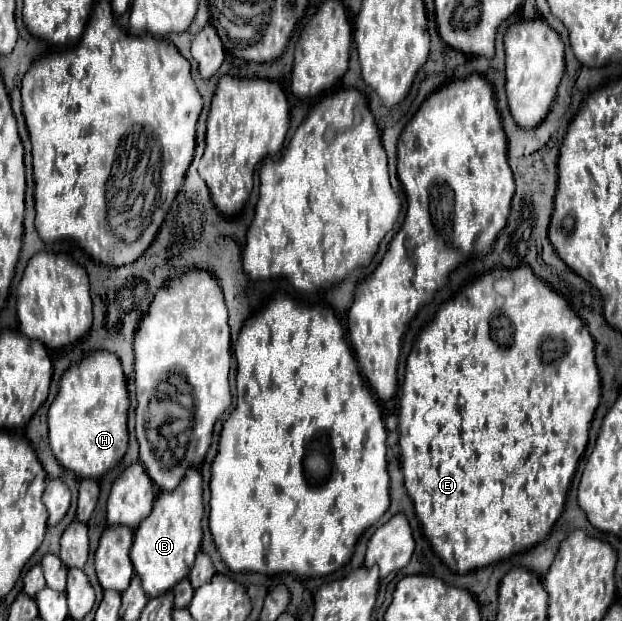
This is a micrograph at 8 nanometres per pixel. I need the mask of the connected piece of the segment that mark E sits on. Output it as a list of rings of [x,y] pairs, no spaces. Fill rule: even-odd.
[[[519,266],[515,270],[487,272],[473,284],[467,284],[455,298],[445,302],[435,314],[433,322],[421,332],[413,344],[407,364],[405,364],[405,382],[399,396],[399,446],[401,446],[401,470],[405,478],[405,488],[413,500],[417,518],[423,526],[427,540],[431,542],[435,554],[449,566],[455,574],[467,574],[473,568],[483,568],[499,560],[509,558],[511,554],[523,552],[539,544],[559,518],[565,496],[575,474],[577,462],[585,452],[589,438],[589,424],[601,400],[601,382],[595,366],[595,342],[589,330],[583,330],[583,320],[571,310],[569,302],[545,286],[529,266]],[[497,278],[511,278],[515,292],[511,298],[501,300],[493,292],[493,282]]]

